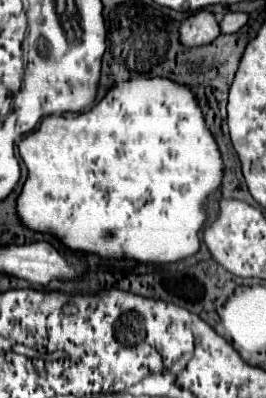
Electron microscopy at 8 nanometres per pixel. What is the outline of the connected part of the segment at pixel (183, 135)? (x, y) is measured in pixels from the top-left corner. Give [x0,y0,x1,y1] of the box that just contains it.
[16,78,224,262]

